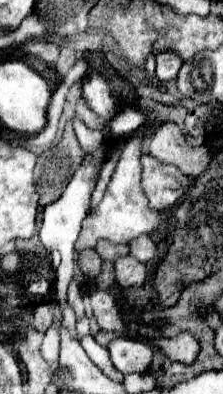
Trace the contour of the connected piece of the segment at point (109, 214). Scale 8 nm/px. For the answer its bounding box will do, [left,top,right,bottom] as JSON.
[76,137,160,251]

